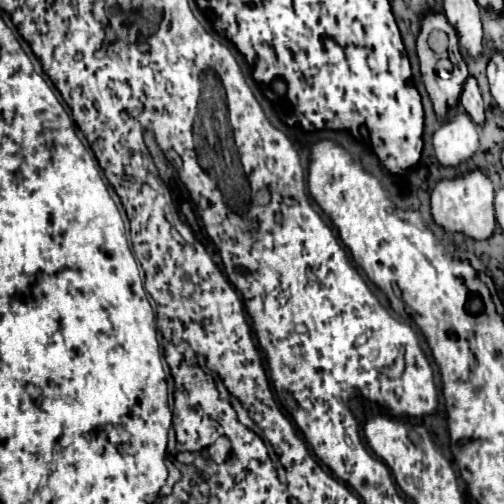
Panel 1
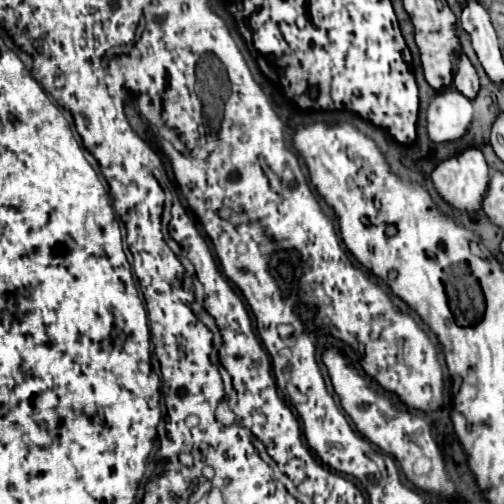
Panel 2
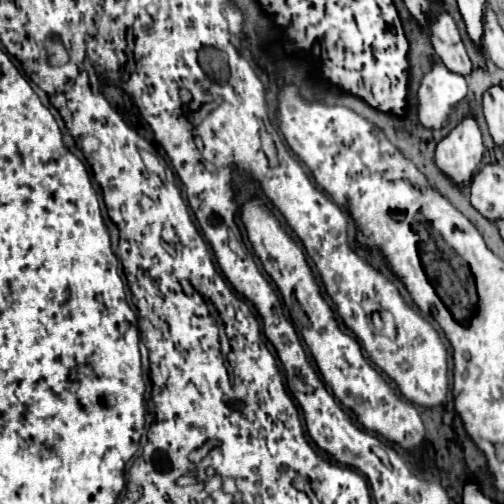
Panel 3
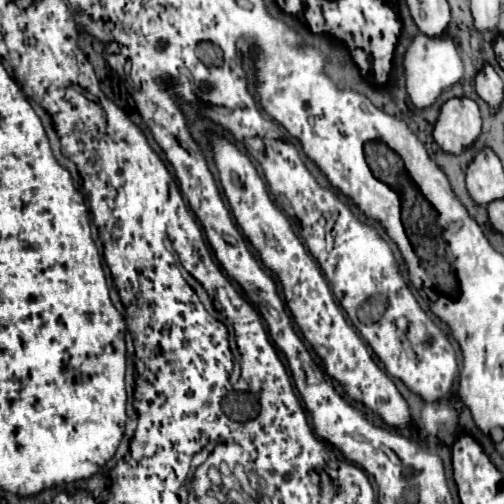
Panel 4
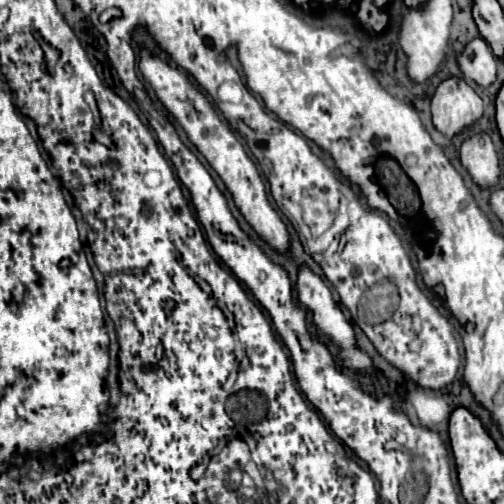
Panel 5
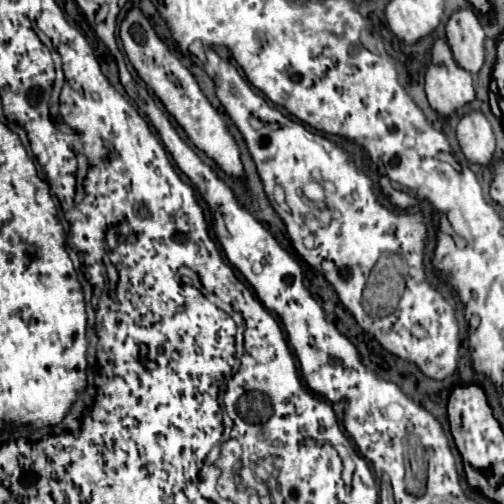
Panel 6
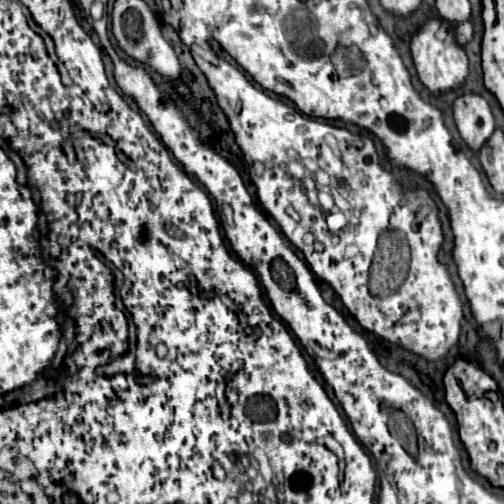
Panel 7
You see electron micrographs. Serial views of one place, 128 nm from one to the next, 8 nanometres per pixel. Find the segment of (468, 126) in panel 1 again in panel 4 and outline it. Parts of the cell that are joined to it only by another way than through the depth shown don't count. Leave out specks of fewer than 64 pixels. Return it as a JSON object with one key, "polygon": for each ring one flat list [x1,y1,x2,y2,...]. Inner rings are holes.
{"polygon":[[424,34,416,36,414,42,410,44,404,58,404,68,406,68,408,96,418,110,430,108,446,88,458,84,464,76,464,66,458,48,452,44,452,40,432,40]]}

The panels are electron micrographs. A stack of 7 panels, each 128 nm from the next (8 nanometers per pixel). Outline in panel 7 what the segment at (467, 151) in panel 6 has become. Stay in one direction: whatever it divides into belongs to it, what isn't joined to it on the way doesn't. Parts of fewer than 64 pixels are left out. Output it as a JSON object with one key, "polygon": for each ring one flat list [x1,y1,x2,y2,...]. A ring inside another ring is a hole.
{"polygon":[[464,94,454,102,454,122,472,152,480,152,496,128,488,102,478,94]]}

